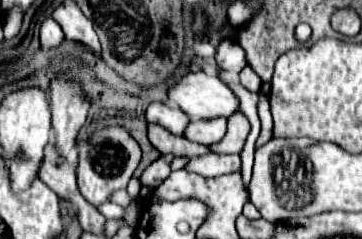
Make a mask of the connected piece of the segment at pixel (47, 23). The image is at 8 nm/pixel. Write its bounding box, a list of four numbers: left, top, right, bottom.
[40,17,64,49]

